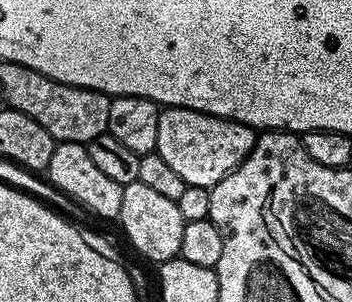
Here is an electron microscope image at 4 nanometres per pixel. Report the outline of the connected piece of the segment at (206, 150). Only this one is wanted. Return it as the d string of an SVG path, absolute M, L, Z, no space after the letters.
M162 108L159 115L159 139L157 151L164 161L179 174L186 185L212 189L219 179L223 179L255 147L258 130L238 121L228 121L210 113L200 113L194 109Z

